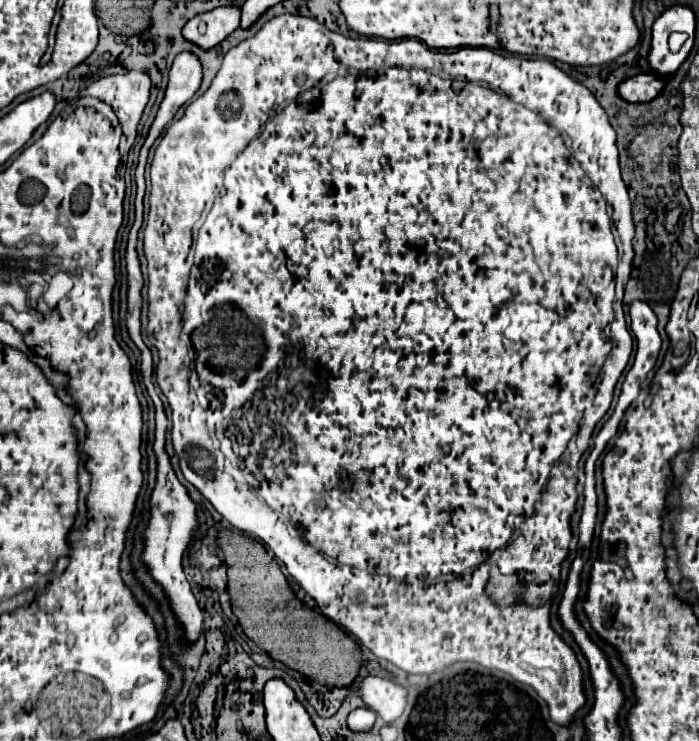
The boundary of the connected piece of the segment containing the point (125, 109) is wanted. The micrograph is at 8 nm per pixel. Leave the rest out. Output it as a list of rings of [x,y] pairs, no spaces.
[[[125,72],[101,78],[91,84],[85,94],[111,104],[127,140],[135,140],[131,136],[137,136],[137,124],[151,96],[151,78],[145,72]]]

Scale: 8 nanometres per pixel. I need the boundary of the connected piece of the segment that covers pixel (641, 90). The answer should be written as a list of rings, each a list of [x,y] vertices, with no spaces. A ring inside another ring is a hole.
[[[643,72],[627,78],[619,86],[619,94],[627,102],[649,102],[663,90],[665,82],[669,82],[669,76],[659,78],[655,72]]]

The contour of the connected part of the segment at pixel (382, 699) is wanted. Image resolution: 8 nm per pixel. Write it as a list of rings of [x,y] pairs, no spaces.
[[[365,676],[359,684],[359,698],[371,708],[385,724],[401,718],[407,704],[407,688],[381,676]]]

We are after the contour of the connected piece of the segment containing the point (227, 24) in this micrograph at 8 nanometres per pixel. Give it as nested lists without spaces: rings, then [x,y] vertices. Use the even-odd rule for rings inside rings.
[[[235,4],[201,12],[185,24],[183,36],[205,50],[213,48],[221,44],[239,26],[239,16],[241,8]]]

